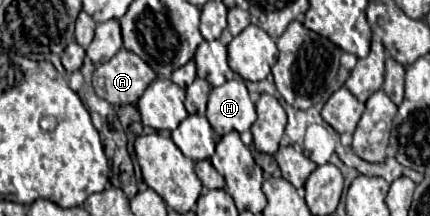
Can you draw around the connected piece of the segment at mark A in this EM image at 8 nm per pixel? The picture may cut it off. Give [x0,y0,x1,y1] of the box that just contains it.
[92,48,156,106]

